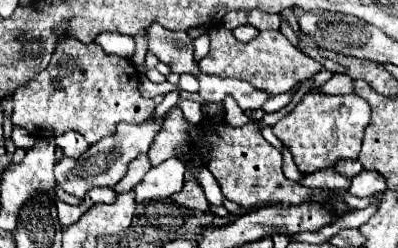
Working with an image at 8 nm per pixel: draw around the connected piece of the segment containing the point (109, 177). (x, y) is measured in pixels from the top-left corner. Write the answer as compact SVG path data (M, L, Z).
M147 119L141 125L121 123L115 135L101 139L97 145L91 145L81 159L65 159L63 157L61 161L55 163L55 169L53 169L57 185L63 191L67 191L67 193L71 193L71 195L75 195L79 199L83 199L85 193L89 189L93 189L93 187L113 187L125 175L127 163L131 159L135 159L139 153L147 153L151 141L155 139L155 133L161 127L161 123L163 123L163 119L157 119L157 121Z

